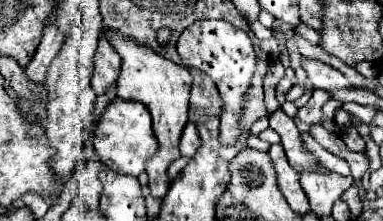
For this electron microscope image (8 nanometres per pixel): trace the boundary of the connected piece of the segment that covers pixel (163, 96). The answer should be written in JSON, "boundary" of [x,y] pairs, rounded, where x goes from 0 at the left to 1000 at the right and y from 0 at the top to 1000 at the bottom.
{"boundary":[[[277,145],[303,235],[319,253],[324,326],[308,353],[308,434],[324,452],[360,452],[371,462],[397,516],[397,579],[413,633],[413,688],[381,733],[386,787],[386,851],[407,905],[423,905],[444,851],[439,751],[465,724],[470,697],[470,615],[491,552],[491,434],[501,389],[501,344],[480,299],[465,299],[433,271],[418,244],[402,244],[392,217],[355,199],[350,181],[329,181],[319,154]]]}

